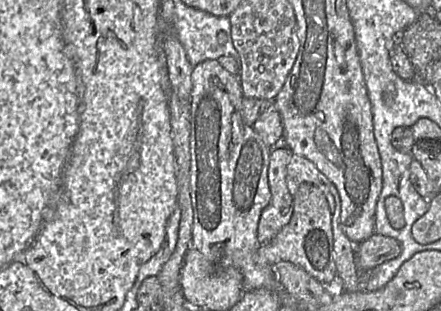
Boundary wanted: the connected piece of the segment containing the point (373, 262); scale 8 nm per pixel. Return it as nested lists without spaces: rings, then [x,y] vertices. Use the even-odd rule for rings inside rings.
[[[377,233],[355,245],[355,265],[358,270],[372,270],[401,253],[398,240]]]

